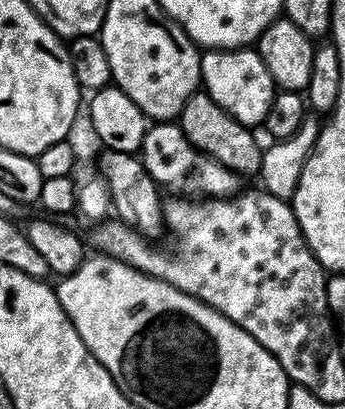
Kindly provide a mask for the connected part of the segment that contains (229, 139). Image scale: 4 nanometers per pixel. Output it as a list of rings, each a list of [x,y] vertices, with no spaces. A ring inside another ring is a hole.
[[[205,91],[191,95],[184,107],[178,112],[176,124],[184,131],[184,135],[200,151],[204,151],[212,159],[224,163],[226,167],[239,175],[257,174],[262,167],[263,146],[254,138],[255,130],[242,125],[216,99],[212,99]]]

